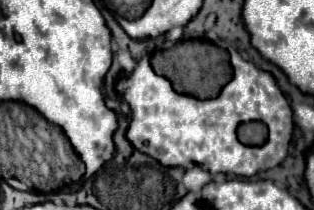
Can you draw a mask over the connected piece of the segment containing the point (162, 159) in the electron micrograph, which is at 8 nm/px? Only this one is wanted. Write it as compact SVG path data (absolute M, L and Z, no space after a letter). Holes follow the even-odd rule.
M235 47L228 48L228 52L233 79L215 99L201 101L189 95L177 95L165 77L153 73L147 55L137 61L131 75L121 75L115 83L115 91L131 109L131 121L127 127L129 143L165 167L189 169L197 165L209 173L243 177L277 167L287 157L293 133L291 107L269 73L259 71L251 61L245 61ZM241 121L263 121L269 127L267 141L259 147L239 143L235 131Z

